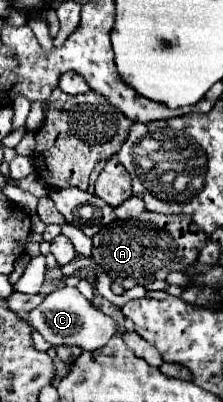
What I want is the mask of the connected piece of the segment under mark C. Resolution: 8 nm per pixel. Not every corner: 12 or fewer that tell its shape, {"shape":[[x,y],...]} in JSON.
{"shape":[[77,288],[31,310],[53,346],[101,350],[119,324]]}

